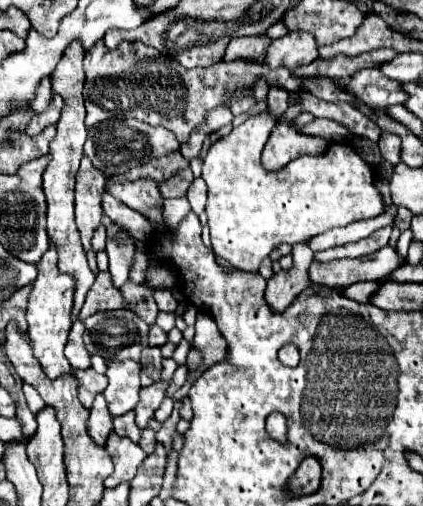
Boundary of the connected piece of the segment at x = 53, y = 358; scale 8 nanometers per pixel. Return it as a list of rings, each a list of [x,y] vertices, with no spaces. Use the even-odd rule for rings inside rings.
[[[53,243],[37,263],[37,279],[33,283],[33,289],[29,293],[27,303],[27,323],[29,323],[29,337],[33,341],[35,357],[39,359],[41,367],[45,369],[47,377],[57,377],[71,373],[71,365],[63,355],[67,333],[71,329],[71,307],[73,307],[73,289],[75,289],[75,277],[69,273],[61,273],[57,269],[57,251]]]

